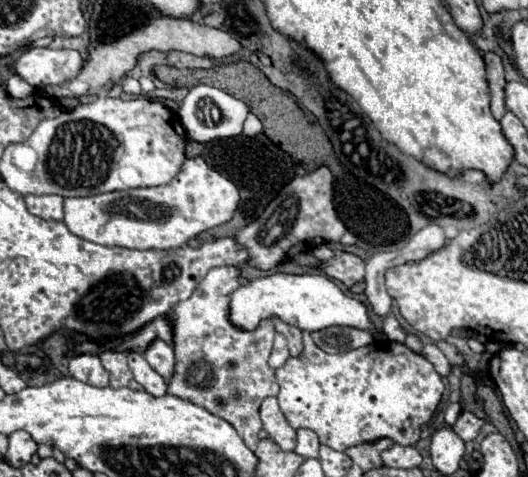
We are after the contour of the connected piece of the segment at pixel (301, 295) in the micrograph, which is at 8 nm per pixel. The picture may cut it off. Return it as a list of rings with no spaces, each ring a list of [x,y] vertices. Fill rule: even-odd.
[[[270,274],[262,278],[250,280],[246,286],[236,288],[230,296],[230,314],[228,320],[232,320],[232,326],[244,328],[248,332],[256,330],[260,320],[270,320],[278,318],[290,326],[296,326],[306,332],[322,330],[328,326],[352,326],[360,330],[374,332],[366,306],[350,296],[346,296],[328,276],[324,274],[302,274],[302,276],[292,276],[292,274]]]

